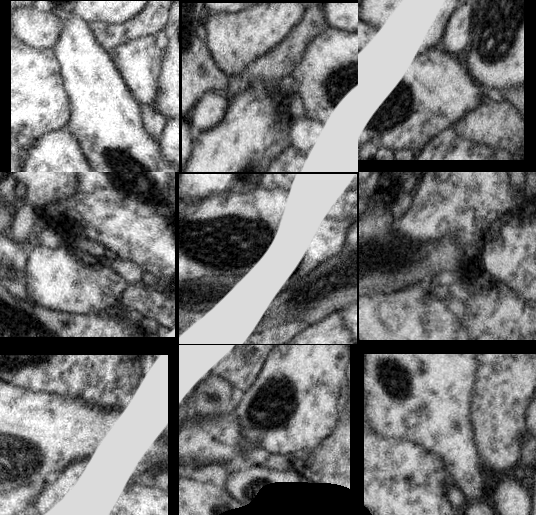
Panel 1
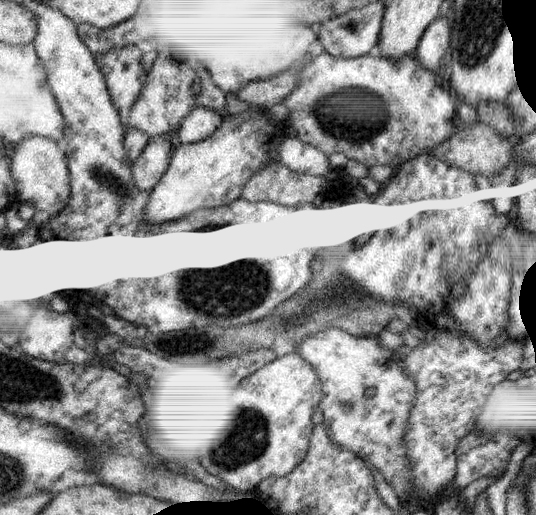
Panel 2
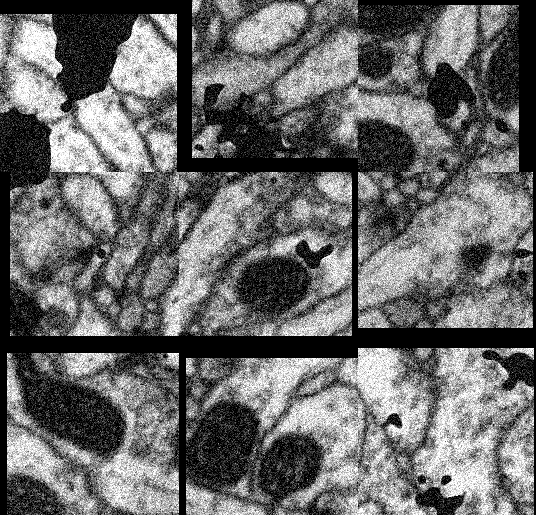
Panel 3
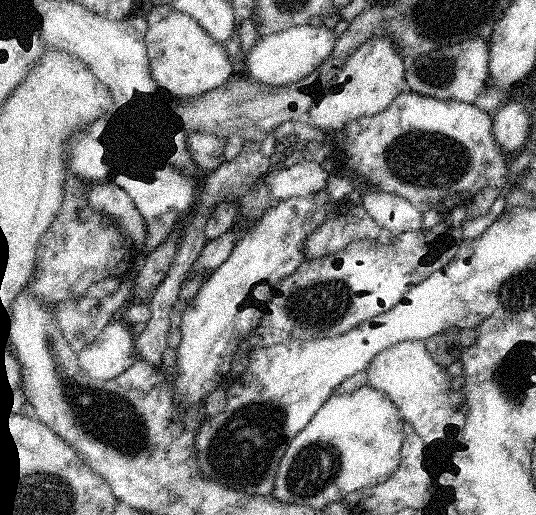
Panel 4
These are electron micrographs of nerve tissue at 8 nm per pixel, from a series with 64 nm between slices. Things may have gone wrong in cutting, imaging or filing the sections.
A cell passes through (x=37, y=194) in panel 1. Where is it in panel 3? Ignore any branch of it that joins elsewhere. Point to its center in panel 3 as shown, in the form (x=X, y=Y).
(x=87, y=196)

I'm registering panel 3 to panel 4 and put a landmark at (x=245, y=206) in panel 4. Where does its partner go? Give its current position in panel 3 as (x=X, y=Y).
(x=198, y=187)

